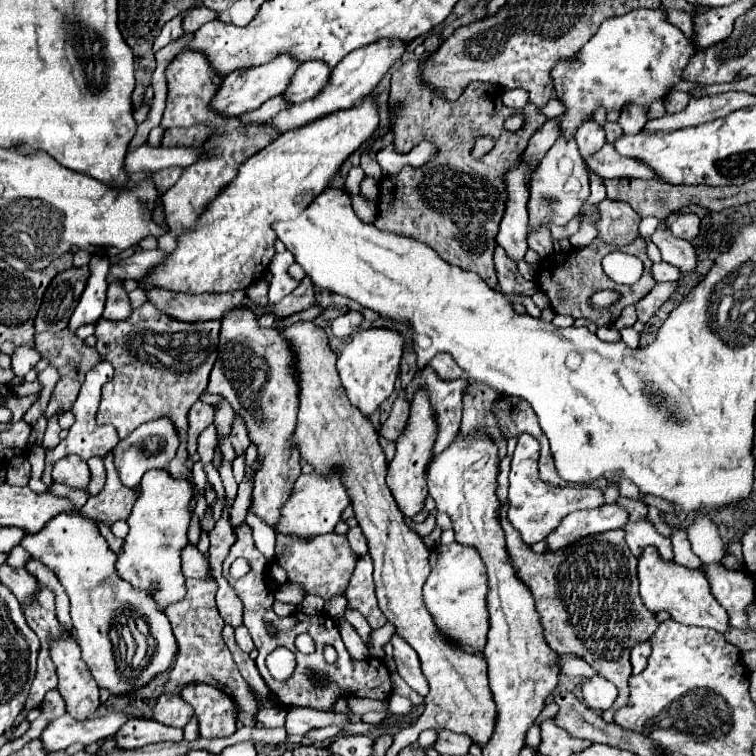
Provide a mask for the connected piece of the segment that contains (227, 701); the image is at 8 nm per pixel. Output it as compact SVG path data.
M192 683L182 689L180 697L188 701L194 709L200 737L230 737L236 731L236 713L232 709L232 699L220 689L204 683Z

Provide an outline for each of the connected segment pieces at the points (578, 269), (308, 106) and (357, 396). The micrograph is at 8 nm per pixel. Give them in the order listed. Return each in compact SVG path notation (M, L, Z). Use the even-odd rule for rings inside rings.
M636 237L630 245L626 245L626 253L630 255L636 255L640 257L640 261L644 263L644 273L642 277L634 283L634 285L618 285L614 283L604 271L602 271L602 257L608 255L612 249L616 249L614 245L602 241L602 239L594 239L588 247L580 247L580 249L572 249L572 251L566 251L566 253L552 253L548 257L544 257L540 261L540 269L538 269L538 287L548 295L550 299L550 305L554 309L554 313L560 313L560 315L570 315L574 319L578 317L586 317L590 321L594 321L598 327L602 325L612 325L622 309L630 303L636 303L640 301L646 293L650 293L650 289L656 285L656 281L650 277L650 265L652 261L648 259L646 255L646 241L642 237ZM602 289L612 289L612 291L618 291L620 293L620 299L606 307L606 309L596 309L590 305L590 297L596 293L596 291L602 291ZM562 297L566 297L566 301L562 301Z
M378 41L374 45L366 45L366 49L356 49L354 53L346 55L346 59L342 59L332 69L326 87L314 99L290 105L288 109L276 113L268 127L282 135L286 131L300 129L300 127L304 127L304 125L308 125L312 121L318 121L318 119L322 119L322 117L326 117L330 113L336 113L340 109L354 107L362 97L366 97L380 83L384 73L402 57L404 49L406 49L406 45L402 45L402 41Z
M366 329L366 331L354 333L352 341L340 353L336 367L342 381L342 389L350 399L350 403L358 407L364 417L370 417L394 391L394 383L400 369L402 345L404 341L396 331Z

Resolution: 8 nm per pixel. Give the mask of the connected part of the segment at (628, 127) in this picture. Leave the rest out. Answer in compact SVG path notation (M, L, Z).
M626 105L620 111L618 123L626 133L640 133L640 129L648 123L648 109L642 105Z

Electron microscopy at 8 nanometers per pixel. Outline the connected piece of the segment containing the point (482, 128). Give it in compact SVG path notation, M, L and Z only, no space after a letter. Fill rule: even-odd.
M406 61L392 73L390 101L392 105L398 101L402 103L396 111L394 145L398 153L408 153L414 143L430 141L440 151L432 163L432 171L420 171L406 165L400 173L380 179L378 219L374 225L430 245L446 263L478 273L494 289L498 287L498 279L494 275L492 257L498 225L506 211L504 175L512 165L520 163L530 135L546 121L546 117L536 105L528 103L528 109L524 109L526 123L522 131L510 133L504 129L504 119L512 113L502 103L500 113L496 111L494 85L470 83L458 101L438 101L434 93L426 93L426 89L418 85L418 65L420 61ZM480 133L492 135L496 145L482 161L474 161L470 149Z

